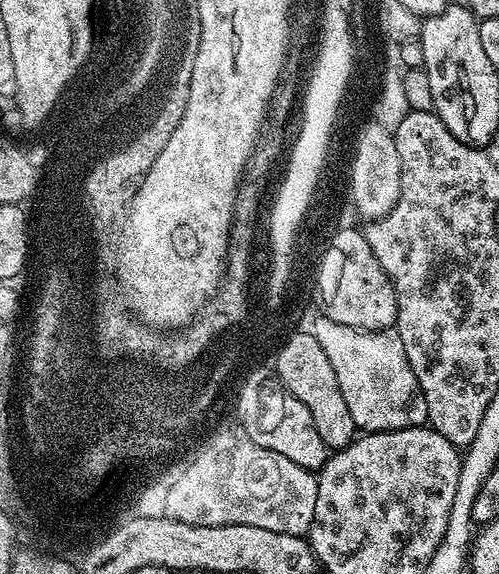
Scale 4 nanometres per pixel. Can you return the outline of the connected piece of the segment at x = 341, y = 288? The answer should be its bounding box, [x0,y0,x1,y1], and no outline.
[316,232,398,331]

